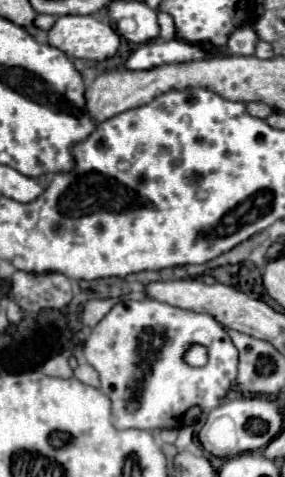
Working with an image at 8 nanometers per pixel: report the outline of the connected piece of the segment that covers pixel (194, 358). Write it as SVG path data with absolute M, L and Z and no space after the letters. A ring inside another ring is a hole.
M192 345L192 349L188 349L188 353L184 353L184 361L188 361L188 365L192 367L202 367L206 365L206 349L202 345Z

